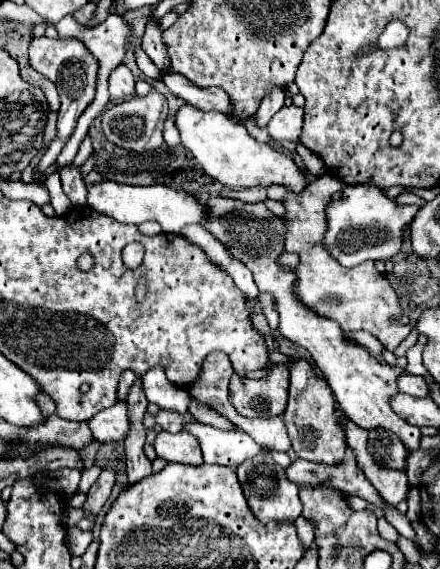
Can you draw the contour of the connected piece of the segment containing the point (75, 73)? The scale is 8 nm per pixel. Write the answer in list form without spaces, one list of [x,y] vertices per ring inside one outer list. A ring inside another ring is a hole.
[[[44,36],[44,38],[34,38],[32,44],[30,44],[30,66],[36,72],[44,74],[48,80],[52,80],[56,84],[56,90],[58,90],[58,96],[60,96],[60,110],[58,110],[58,124],[56,124],[58,132],[56,132],[56,138],[52,140],[50,148],[46,150],[46,154],[42,156],[40,164],[38,164],[38,170],[44,172],[50,164],[56,162],[60,150],[64,148],[64,144],[68,142],[68,138],[72,136],[72,132],[76,128],[76,120],[86,110],[86,106],[94,100],[96,76],[98,76],[98,60],[76,38],[52,40],[52,38]]]

